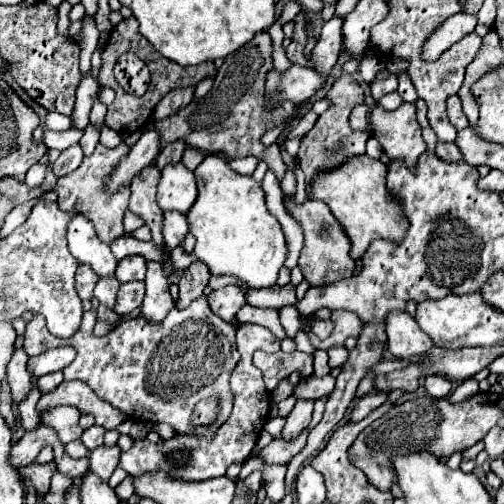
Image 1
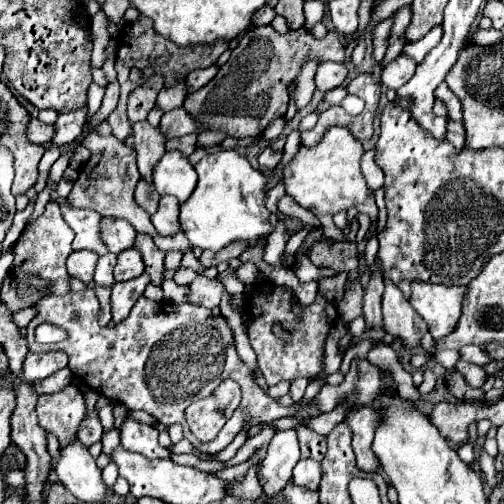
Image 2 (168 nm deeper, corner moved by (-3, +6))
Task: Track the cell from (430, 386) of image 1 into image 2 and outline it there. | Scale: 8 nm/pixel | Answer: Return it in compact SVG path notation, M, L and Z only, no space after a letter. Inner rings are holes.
M460 360L460 362L456 364L456 370L458 370L458 372L470 382L470 386L474 386L474 388L480 388L482 382L484 382L484 378L486 378L486 372L484 372L482 366L476 366L476 364L470 364L470 362L464 362L464 360Z

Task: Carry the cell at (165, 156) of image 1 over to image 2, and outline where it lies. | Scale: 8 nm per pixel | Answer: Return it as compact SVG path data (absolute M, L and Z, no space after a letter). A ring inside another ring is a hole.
M186 134L182 138L174 138L166 142L166 150L178 150L184 156L190 156L196 148L196 134Z

